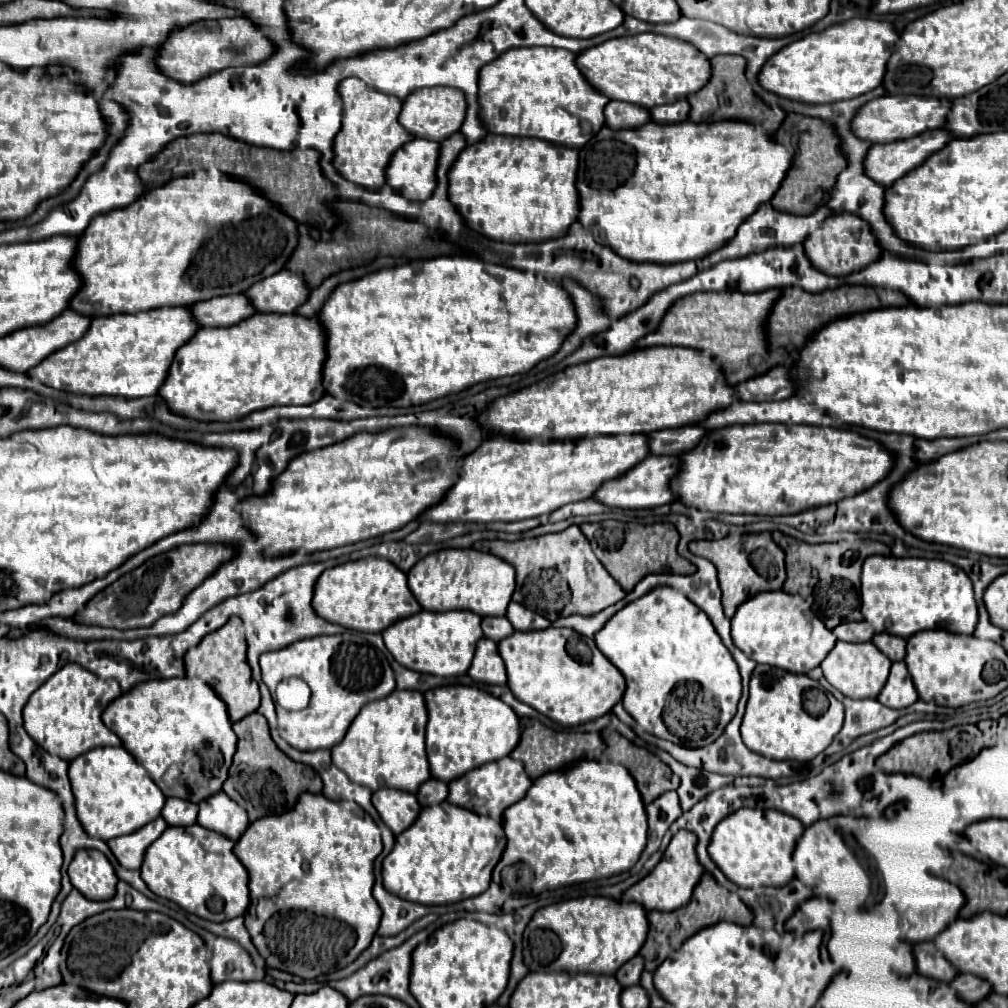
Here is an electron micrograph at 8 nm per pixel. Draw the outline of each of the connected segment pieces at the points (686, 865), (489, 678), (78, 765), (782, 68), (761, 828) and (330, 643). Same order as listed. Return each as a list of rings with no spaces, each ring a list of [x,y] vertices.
[[[676,833],[670,845],[666,847],[660,863],[642,881],[632,885],[624,893],[624,899],[640,903],[646,911],[674,911],[690,901],[692,889],[702,873],[704,869],[698,865],[698,859],[694,857],[694,837],[690,837],[690,833]]]
[[[480,639],[476,647],[476,655],[472,659],[472,665],[468,669],[468,675],[486,685],[506,685],[506,669],[504,661],[498,653],[498,647],[490,639]]]
[[[96,747],[76,757],[70,761],[68,777],[72,783],[78,821],[90,837],[102,841],[138,831],[142,825],[160,817],[166,801],[162,791],[124,747]]]
[[[850,19],[838,25],[830,25],[820,33],[808,33],[806,37],[782,47],[758,73],[762,89],[780,97],[820,105],[852,99],[876,89],[886,73],[886,61],[890,59],[898,33],[886,21],[874,19]]]
[[[738,809],[730,817],[722,819],[710,839],[708,855],[718,869],[738,887],[770,887],[784,885],[794,877],[792,851],[804,827],[794,817],[772,817],[784,815],[774,809]]]
[[[360,633],[322,635],[296,641],[286,649],[264,653],[260,657],[260,669],[262,681],[270,689],[272,697],[276,685],[282,679],[290,677],[300,677],[312,691],[310,703],[302,711],[288,711],[276,703],[278,733],[290,747],[298,751],[318,751],[334,747],[342,741],[352,719],[366,703],[384,699],[396,687],[394,671],[390,669],[386,655],[370,645]]]

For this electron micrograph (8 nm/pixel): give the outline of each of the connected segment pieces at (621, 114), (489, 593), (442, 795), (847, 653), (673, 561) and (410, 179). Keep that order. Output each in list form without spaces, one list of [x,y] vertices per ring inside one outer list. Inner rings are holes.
[[[610,101],[604,109],[604,117],[610,129],[628,129],[650,121],[650,111],[624,101]]]
[[[442,549],[426,555],[408,571],[408,587],[426,611],[466,609],[480,617],[504,617],[516,585],[514,567],[476,549]]]
[[[428,779],[418,787],[416,797],[418,797],[418,803],[422,807],[428,807],[428,805],[444,803],[446,801],[446,793],[448,793],[448,783],[436,781],[436,779]]]
[[[838,641],[836,647],[826,655],[826,659],[820,663],[826,681],[836,687],[842,695],[850,697],[850,699],[866,699],[866,697],[878,697],[878,693],[882,691],[886,679],[888,679],[888,671],[890,671],[892,661],[872,643],[844,643]]]
[[[602,521],[602,523],[586,523],[580,525],[582,533],[588,537],[594,555],[602,561],[606,571],[622,583],[620,587],[630,593],[638,581],[642,581],[650,573],[694,573],[696,567],[676,553],[676,543],[680,539],[678,531],[672,523],[654,523],[654,525],[638,525],[638,523],[618,523],[618,521]]]
[[[412,139],[404,143],[386,167],[386,185],[410,201],[424,201],[436,187],[440,143]]]

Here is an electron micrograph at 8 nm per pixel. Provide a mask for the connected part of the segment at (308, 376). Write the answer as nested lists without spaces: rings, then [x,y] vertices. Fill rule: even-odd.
[[[254,313],[230,327],[198,329],[198,333],[176,351],[158,395],[166,401],[172,413],[196,421],[236,421],[252,411],[274,405],[310,405],[326,393],[322,385],[322,363],[326,359],[324,347],[324,331],[318,321],[294,313],[282,317]]]

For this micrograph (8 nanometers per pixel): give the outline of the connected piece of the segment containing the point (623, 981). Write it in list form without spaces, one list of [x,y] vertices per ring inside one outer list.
[[[636,955],[616,971],[616,979],[626,989],[626,987],[632,987],[632,985],[638,985],[640,973],[642,973],[642,959]]]

